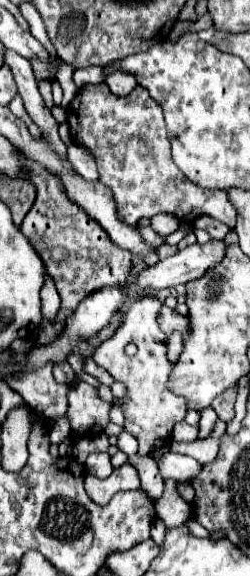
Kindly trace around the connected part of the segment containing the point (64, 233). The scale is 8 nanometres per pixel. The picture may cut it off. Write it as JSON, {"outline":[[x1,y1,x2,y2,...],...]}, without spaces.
{"outline":[[16,149,16,155,24,163,26,175,36,185,36,191,38,191,38,197,32,205,32,211,22,221,20,231,32,243,32,247,38,251,38,255,42,257,46,269,50,271,50,275,56,283,60,299,62,299,62,305,60,305,56,319,54,321,42,319,42,323,36,331,38,343,50,343,50,339,64,327,66,315,90,291,96,291,98,287,126,285,128,271,132,267,132,255,126,249,118,247,94,219,86,217,82,207,78,207,68,197,68,193,64,191,62,179,58,175,52,175,40,163,22,155,20,149]]}

